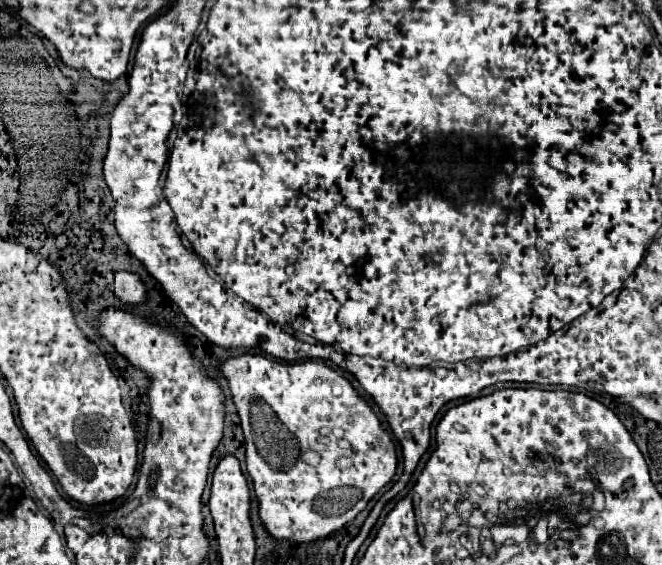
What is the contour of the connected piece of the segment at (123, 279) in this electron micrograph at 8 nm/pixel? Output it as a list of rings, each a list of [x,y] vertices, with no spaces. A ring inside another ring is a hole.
[[[117,271],[115,273],[115,295],[121,299],[123,305],[137,305],[145,301],[147,289],[137,275],[129,271]]]

